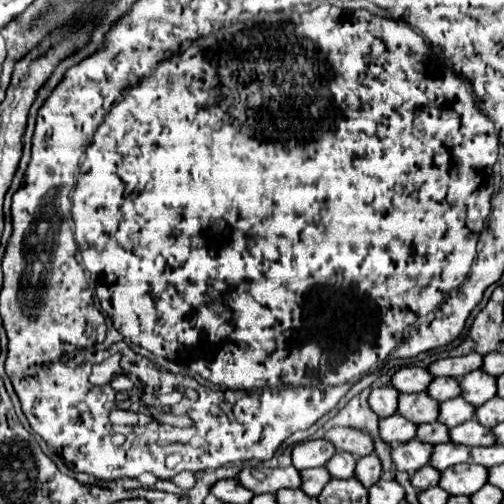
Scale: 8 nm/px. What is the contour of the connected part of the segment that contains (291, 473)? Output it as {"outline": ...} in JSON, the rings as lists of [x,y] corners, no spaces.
{"outline":[[[290,465],[286,469],[270,467],[244,467],[236,475],[238,483],[252,493],[276,493],[278,489],[298,489],[300,473]]]}

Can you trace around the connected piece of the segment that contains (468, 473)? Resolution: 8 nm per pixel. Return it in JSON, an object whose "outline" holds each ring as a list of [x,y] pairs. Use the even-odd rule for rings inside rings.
{"outline":[[[472,461],[452,465],[440,473],[438,487],[442,487],[448,495],[472,495],[486,483],[486,469]]]}

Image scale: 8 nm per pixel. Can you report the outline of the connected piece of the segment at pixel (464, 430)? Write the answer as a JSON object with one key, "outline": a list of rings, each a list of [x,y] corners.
{"outline":[[[466,421],[454,429],[450,429],[450,441],[456,445],[466,445],[466,447],[474,447],[474,445],[494,445],[494,437],[490,429],[484,429],[482,425],[476,425],[476,421]]]}

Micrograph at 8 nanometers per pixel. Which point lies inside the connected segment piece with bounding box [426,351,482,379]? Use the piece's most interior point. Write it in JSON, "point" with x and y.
{"point":[455,367]}

